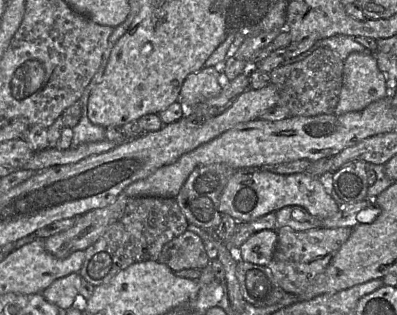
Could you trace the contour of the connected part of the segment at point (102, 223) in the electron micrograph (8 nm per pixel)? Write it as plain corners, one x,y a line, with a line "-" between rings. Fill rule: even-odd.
122,192
115,201
103,208
90,210
78,217
75,225
45,239
45,249
56,258
85,251
124,213
129,197

